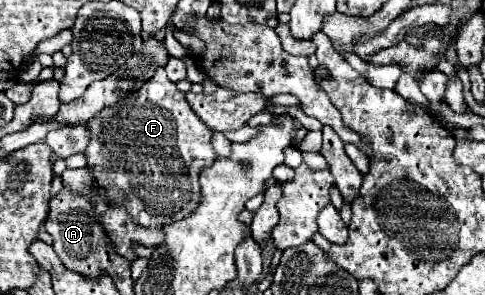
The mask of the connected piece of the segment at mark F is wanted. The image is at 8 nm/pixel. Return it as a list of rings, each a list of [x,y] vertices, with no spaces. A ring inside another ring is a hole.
[[[159,67],[141,89],[133,91],[125,103],[103,109],[87,127],[91,127],[91,147],[85,151],[87,165],[93,165],[95,183],[103,189],[103,193],[87,193],[87,197],[97,203],[95,215],[99,215],[99,223],[103,223],[119,255],[133,261],[135,253],[131,243],[141,243],[145,247],[163,243],[161,227],[175,219],[183,219],[183,215],[189,215],[195,203],[199,203],[199,171],[215,161],[215,149],[211,147],[213,131],[191,111],[185,93],[167,79],[163,67]]]

